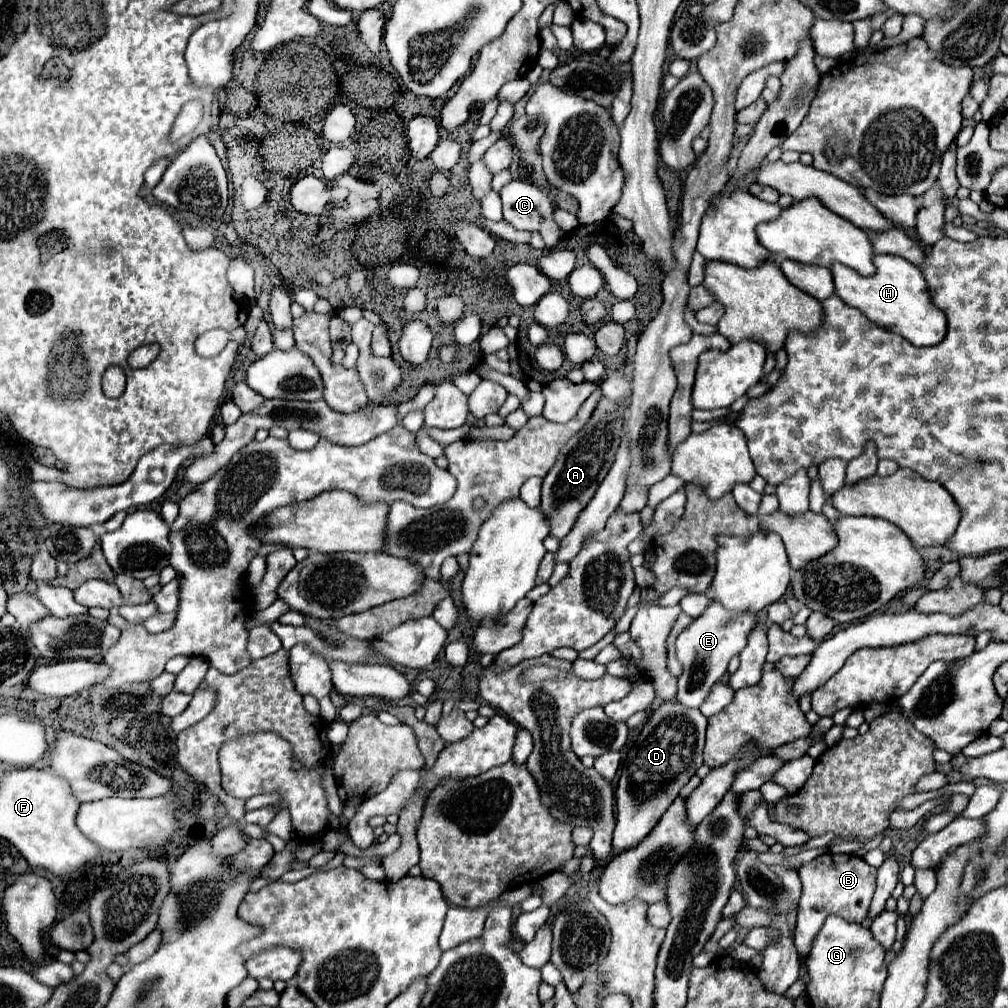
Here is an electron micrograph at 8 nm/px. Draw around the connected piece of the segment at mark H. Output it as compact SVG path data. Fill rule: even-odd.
M875 256L875 266L877 266L877 272L873 276L859 276L855 270L835 262L835 266L831 266L831 272L833 272L833 278L835 278L835 294L847 306L853 306L853 308L861 310L877 326L881 326L885 330L891 330L895 334L901 334L913 346L935 346L935 344L939 344L947 334L947 318L933 304L923 272L915 264L911 264L911 262L907 262L899 256Z

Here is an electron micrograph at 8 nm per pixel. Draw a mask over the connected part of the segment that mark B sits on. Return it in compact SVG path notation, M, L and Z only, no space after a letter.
M823 854L809 862L807 866L801 866L799 878L803 884L801 898L797 907L797 921L795 926L795 948L801 958L805 958L811 950L813 938L821 930L823 922L831 914L845 914L847 922L863 922L867 918L869 902L875 892L875 878L877 868L869 866L863 858L853 854Z

